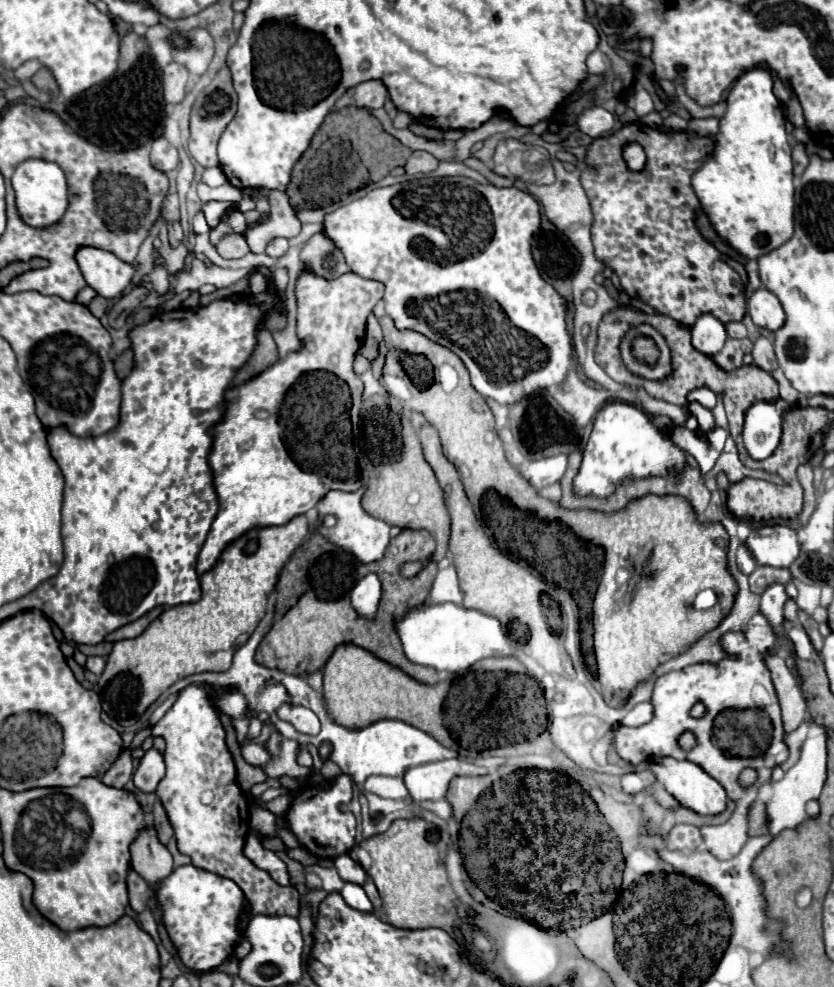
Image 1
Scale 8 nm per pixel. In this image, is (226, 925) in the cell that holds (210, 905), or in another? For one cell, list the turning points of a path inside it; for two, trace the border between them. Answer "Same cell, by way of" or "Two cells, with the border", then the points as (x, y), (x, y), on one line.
Same cell, by way of (221, 919)

